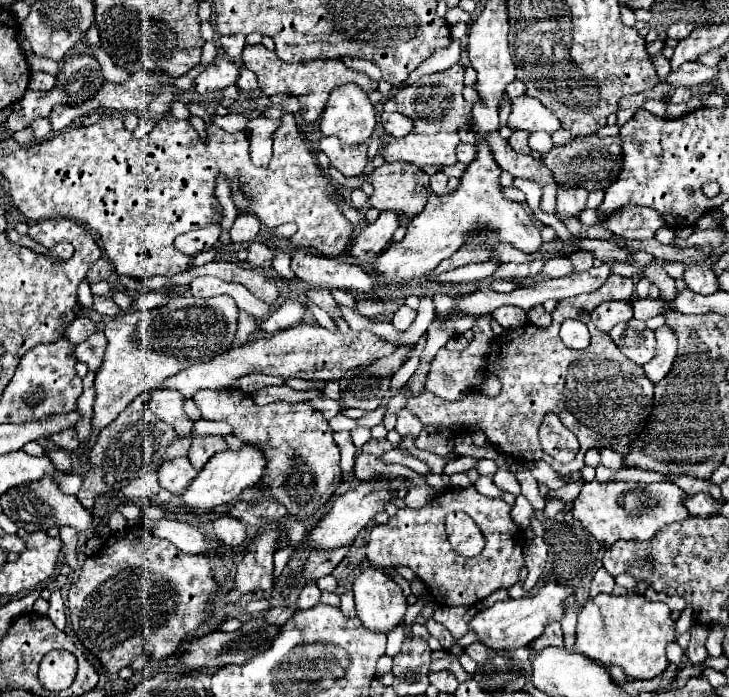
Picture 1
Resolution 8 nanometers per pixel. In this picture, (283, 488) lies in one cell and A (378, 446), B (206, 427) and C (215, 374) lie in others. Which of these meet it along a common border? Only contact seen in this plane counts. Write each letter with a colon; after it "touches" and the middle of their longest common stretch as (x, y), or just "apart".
A: apart
B: touches (220, 420)
C: touches (209, 388)

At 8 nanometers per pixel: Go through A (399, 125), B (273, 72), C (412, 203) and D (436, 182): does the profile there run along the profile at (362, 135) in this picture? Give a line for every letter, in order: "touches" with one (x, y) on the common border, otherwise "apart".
A: touches (377, 119)
B: touches (336, 87)
C: apart
D: apart

